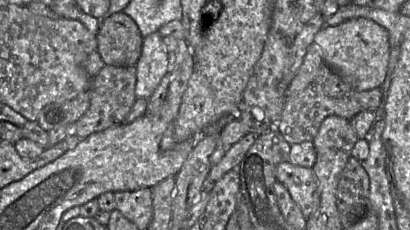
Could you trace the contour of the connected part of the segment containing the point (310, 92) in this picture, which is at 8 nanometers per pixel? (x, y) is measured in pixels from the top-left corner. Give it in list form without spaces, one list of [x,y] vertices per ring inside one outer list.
[[[313,42],[308,48],[303,63],[286,92],[286,105],[275,125],[290,144],[314,141],[323,121],[332,115],[352,120],[358,113],[377,111],[382,105],[383,91],[377,87],[367,91],[357,91],[344,82],[323,59],[321,48]]]

